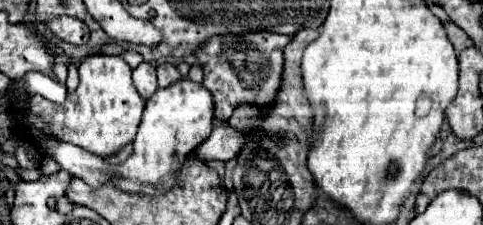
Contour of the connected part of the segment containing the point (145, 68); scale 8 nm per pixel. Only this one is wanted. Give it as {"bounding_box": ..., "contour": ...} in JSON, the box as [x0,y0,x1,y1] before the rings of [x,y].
{"bounding_box":[132,63,158,99],"contour":[[[140,63],[134,71],[132,71],[132,79],[134,79],[134,87],[138,89],[138,93],[148,99],[156,93],[158,83],[156,83],[156,67],[152,63]]]}

